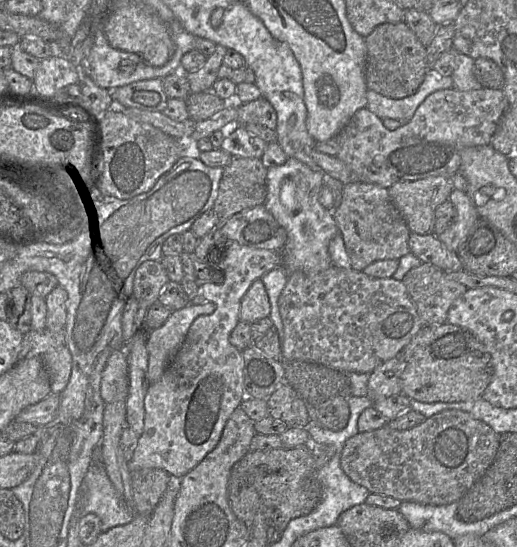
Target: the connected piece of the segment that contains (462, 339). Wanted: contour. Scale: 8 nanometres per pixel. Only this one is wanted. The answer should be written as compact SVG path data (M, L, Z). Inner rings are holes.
M448 322L424 325L399 355L401 393L410 400L435 403L478 399L492 378L487 347L471 331Z

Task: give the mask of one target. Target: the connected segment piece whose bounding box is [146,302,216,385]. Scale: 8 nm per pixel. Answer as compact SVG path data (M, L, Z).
M212 302L189 303L187 306L173 311L162 326L147 331L146 380L148 385L156 383L162 377L183 344L193 321L201 315L212 314L215 309L216 305Z

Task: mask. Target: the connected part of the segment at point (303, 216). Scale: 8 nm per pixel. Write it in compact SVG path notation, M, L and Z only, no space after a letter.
M288 157L284 164L267 169L264 206L286 230L287 239L281 255L282 267L288 274L302 271L307 275L315 275L332 265L328 246L339 230L332 210L320 203L319 193L323 185L323 173L312 170L296 158Z

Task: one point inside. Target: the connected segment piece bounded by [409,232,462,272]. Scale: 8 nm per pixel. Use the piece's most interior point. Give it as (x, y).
(428, 248)

